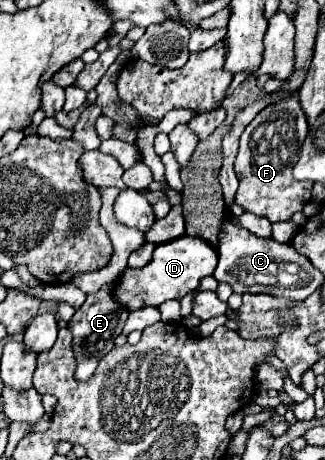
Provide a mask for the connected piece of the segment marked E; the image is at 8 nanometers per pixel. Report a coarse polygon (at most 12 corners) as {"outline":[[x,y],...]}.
{"outline":[[111,284],[89,294],[69,320],[75,380],[93,376],[129,310]]}

